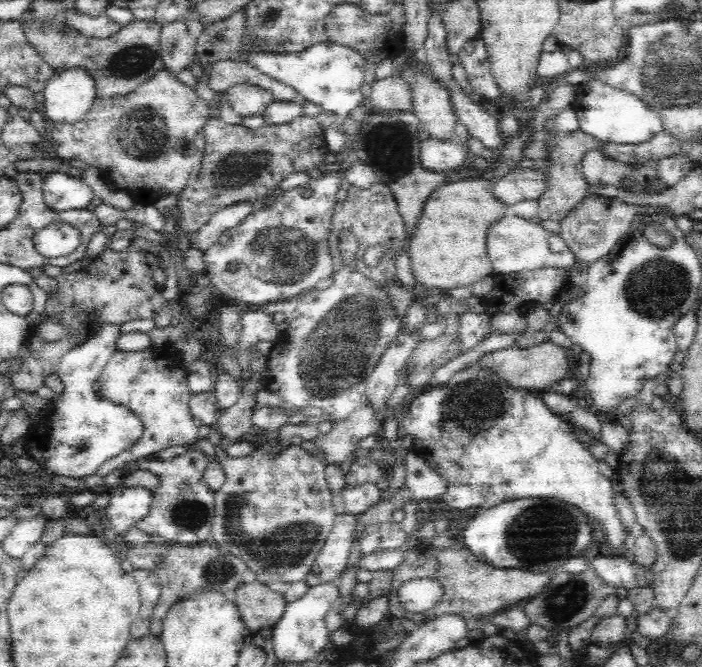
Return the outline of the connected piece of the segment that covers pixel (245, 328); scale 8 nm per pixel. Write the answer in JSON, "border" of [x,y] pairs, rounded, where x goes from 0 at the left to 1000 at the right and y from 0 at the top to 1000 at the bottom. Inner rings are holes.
{"border":[[[359,463],[345,468],[342,474],[342,525],[350,525],[353,519],[368,513],[392,513],[399,504],[393,486],[387,481],[389,472],[370,463]]]}

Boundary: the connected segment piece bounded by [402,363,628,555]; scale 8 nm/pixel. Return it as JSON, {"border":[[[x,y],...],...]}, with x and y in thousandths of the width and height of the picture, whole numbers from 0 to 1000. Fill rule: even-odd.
{"border":[[[675,544],[668,550],[660,552],[655,558],[648,558],[642,568],[628,579],[617,579],[614,585],[605,585],[598,589],[584,606],[584,615],[573,633],[573,642],[584,651],[588,657],[588,679],[603,687],[615,705],[621,706],[628,717],[637,723],[635,738],[628,744],[628,750],[632,751],[641,762],[647,765],[664,765],[670,759],[678,759],[678,762],[698,762],[712,753],[721,753],[725,750],[735,750],[742,747],[755,745],[783,745],[792,750],[803,751],[816,760],[826,763],[826,766],[835,769],[840,775],[840,781],[849,784],[852,795],[852,804],[856,813],[862,813],[866,819],[868,828],[875,831],[887,832],[892,822],[889,820],[889,807],[892,804],[890,792],[883,780],[880,766],[877,766],[877,757],[875,753],[875,738],[869,727],[869,717],[862,715],[855,709],[852,703],[852,694],[843,679],[832,670],[832,667],[823,660],[812,639],[811,630],[799,625],[793,621],[788,621],[772,601],[771,589],[754,583],[736,583],[728,580],[721,574],[715,565],[707,562],[701,553],[681,547]]]}

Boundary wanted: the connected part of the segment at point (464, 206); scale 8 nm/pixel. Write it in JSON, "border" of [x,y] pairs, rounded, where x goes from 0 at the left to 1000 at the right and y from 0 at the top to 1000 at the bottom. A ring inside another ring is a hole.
{"border":[[[679,267],[634,274],[613,291],[591,346],[578,360],[587,411],[595,430],[637,438],[652,429],[671,432],[675,423],[704,412],[694,379],[694,345],[701,333],[718,324],[724,310],[704,295],[704,271]]]}

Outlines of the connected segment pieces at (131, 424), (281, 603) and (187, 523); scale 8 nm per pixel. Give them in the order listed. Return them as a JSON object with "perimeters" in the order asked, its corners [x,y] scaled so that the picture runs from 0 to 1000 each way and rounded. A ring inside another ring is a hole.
{"perimeters":[[[[148,487],[125,511],[107,519],[87,537],[80,564],[90,576],[90,586],[77,597],[74,621],[46,636],[34,652],[33,690],[41,697],[33,706],[47,711],[58,699],[71,714],[115,718],[137,711],[140,699],[199,660],[204,636],[197,624],[147,598],[131,583],[131,574],[137,573],[157,535],[168,526],[165,511],[171,502],[171,487]]],[[[360,871],[336,882],[333,903],[345,934],[360,952],[397,933],[409,906],[405,895],[403,889],[390,888],[377,876]]],[[[282,670],[268,672],[241,690],[226,687],[198,688],[202,705],[211,705],[226,717],[226,727],[217,733],[217,753],[211,771],[188,790],[212,801],[231,804],[256,817],[276,817],[299,811],[306,769],[305,736],[289,723],[289,708],[303,687]]]]}

